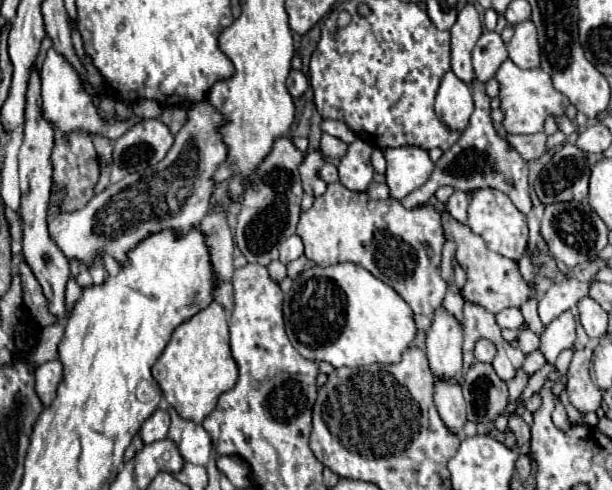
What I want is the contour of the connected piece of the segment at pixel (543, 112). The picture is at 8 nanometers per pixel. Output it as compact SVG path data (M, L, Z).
M506 59L498 73L496 79L500 83L500 109L504 113L504 129L508 133L520 133L520 135L532 135L540 133L544 129L546 117L564 117L566 107L570 105L568 97L556 91L550 83L550 75L544 73L542 69L520 69L516 67L510 59Z

